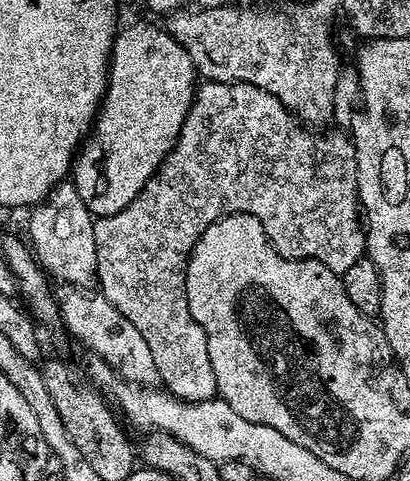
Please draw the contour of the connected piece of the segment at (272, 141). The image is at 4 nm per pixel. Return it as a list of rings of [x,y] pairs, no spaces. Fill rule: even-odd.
[[[203,82],[195,90],[194,103],[180,129],[176,145],[158,167],[158,172],[146,182],[144,189],[140,189],[140,193],[127,207],[120,209],[120,213],[95,218],[94,236],[96,237],[96,269],[98,270],[96,283],[97,286],[102,286],[99,287],[100,293],[108,301],[112,301],[112,305],[116,305],[116,309],[120,309],[120,313],[124,313],[124,317],[128,317],[128,321],[132,321],[132,325],[136,325],[136,329],[144,337],[148,349],[152,349],[152,361],[156,361],[161,386],[171,395],[184,399],[187,403],[199,403],[218,395],[216,375],[212,373],[212,363],[208,361],[206,334],[204,329],[200,329],[200,325],[196,325],[186,300],[186,260],[190,258],[196,241],[204,233],[204,229],[208,229],[208,225],[212,225],[218,219],[223,219],[226,215],[248,213],[259,219],[268,228],[270,242],[274,244],[279,255],[286,259],[318,259],[324,265],[328,265],[328,269],[339,273],[347,271],[350,266],[356,265],[356,261],[360,261],[366,255],[366,232],[358,202],[358,166],[356,165],[354,140],[345,130],[333,130],[327,130],[325,132],[327,135],[323,139],[317,139],[314,136],[317,134],[313,130],[307,129],[295,116],[291,115],[290,110],[277,97],[251,83]]]

